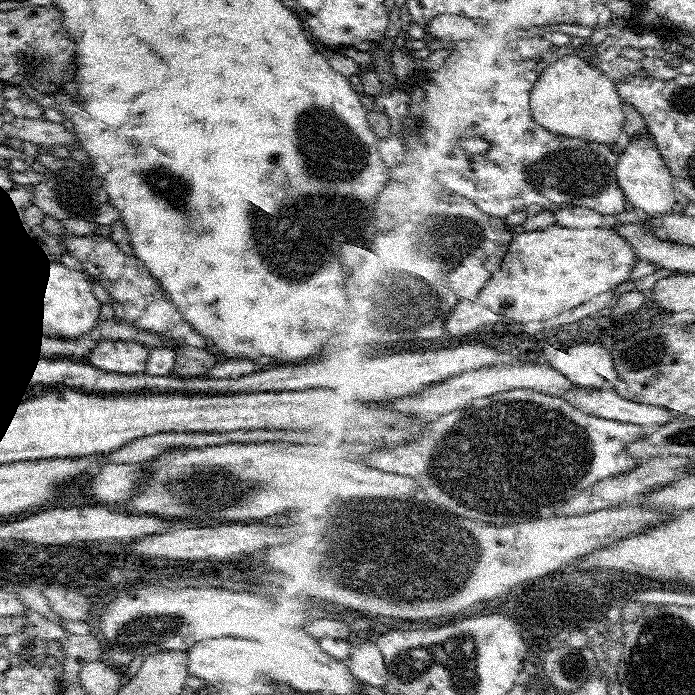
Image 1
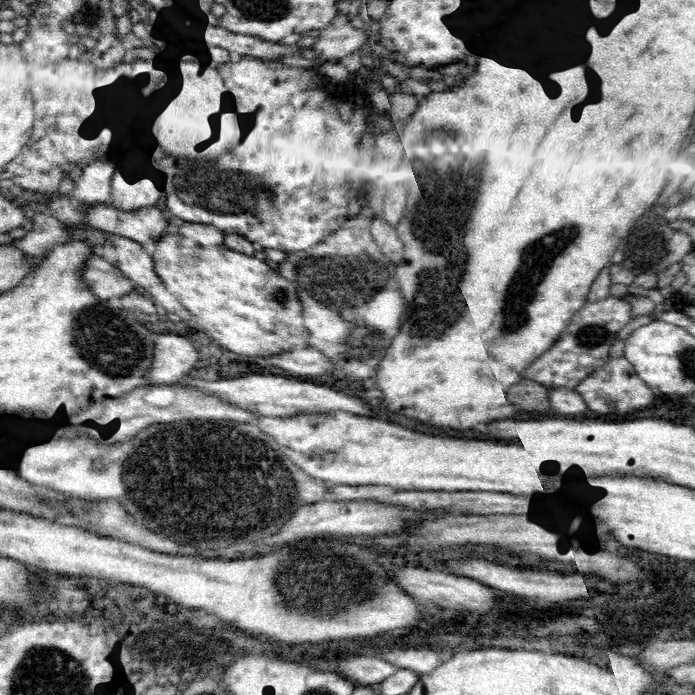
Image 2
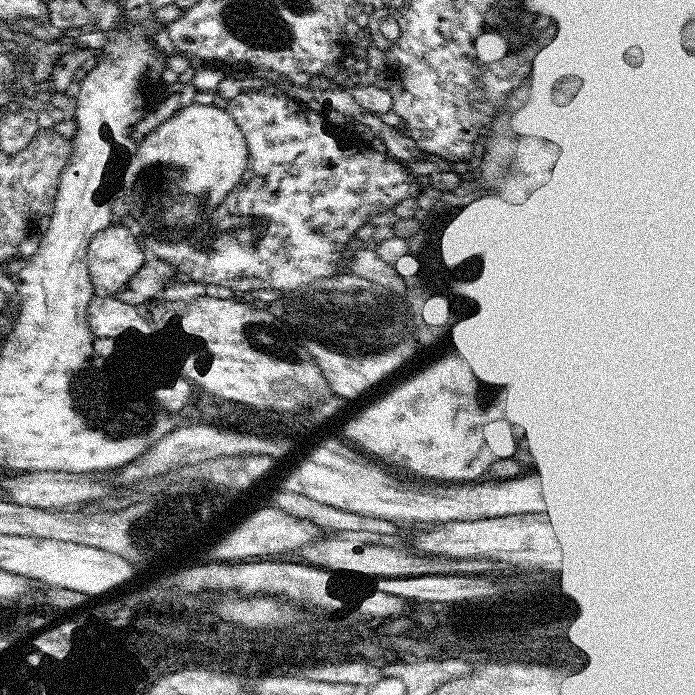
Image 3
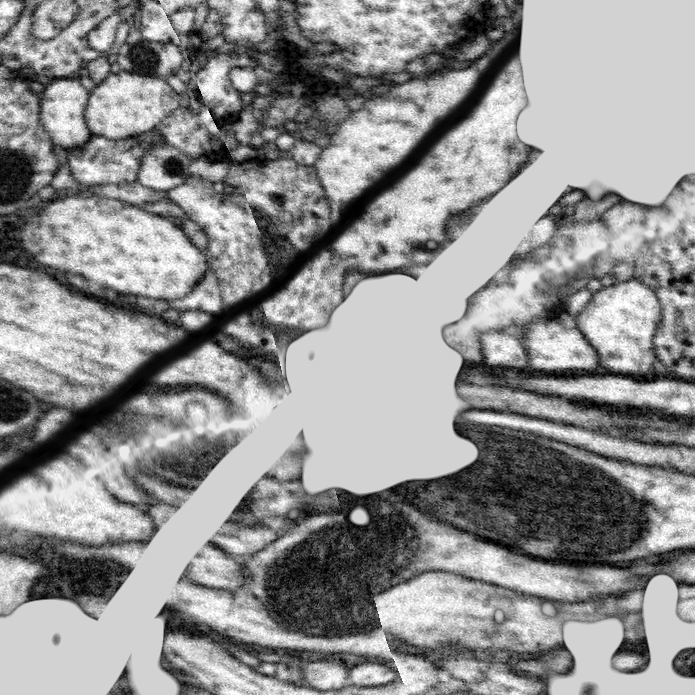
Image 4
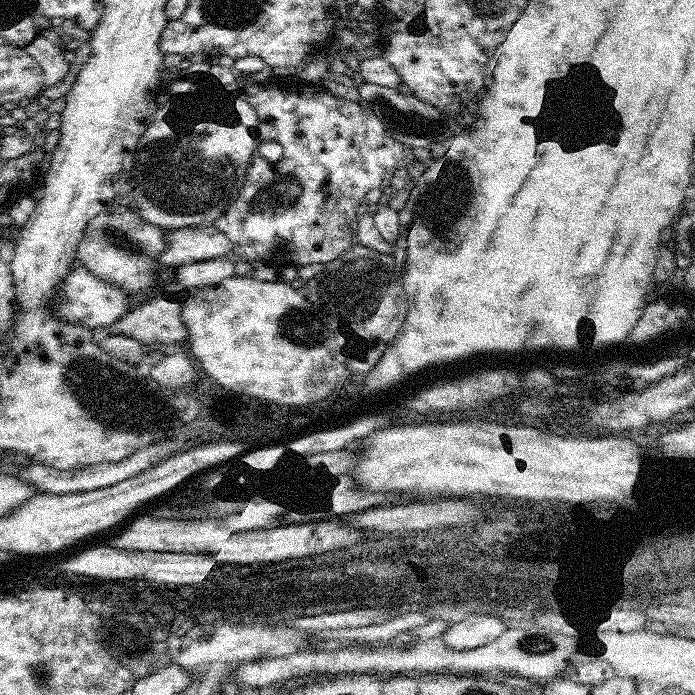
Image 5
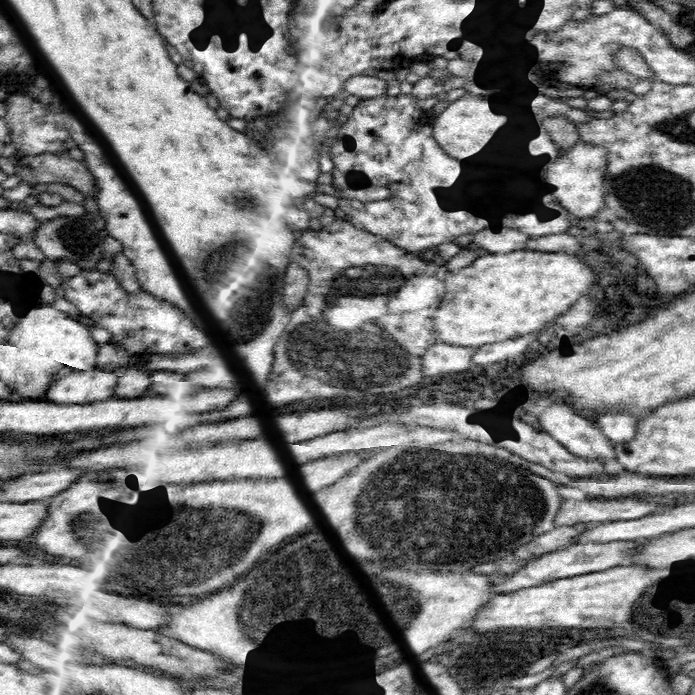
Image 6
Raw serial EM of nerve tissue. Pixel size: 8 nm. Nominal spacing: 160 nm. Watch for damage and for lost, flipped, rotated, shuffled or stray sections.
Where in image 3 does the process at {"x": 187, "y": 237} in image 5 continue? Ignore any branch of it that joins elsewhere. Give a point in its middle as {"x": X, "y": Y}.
{"x": 155, "y": 276}

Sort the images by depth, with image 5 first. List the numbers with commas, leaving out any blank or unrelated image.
5, 3, 2, 1, 6, 4

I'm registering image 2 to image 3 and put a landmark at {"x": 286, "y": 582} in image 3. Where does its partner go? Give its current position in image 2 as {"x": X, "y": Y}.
{"x": 313, "y": 567}

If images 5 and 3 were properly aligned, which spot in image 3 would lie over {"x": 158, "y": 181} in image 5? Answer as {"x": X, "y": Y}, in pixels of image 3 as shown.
{"x": 153, "y": 203}

